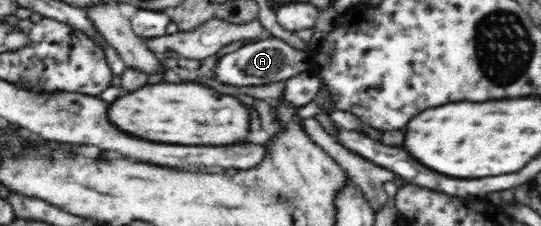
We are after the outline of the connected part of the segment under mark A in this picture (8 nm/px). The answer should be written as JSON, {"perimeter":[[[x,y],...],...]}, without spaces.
{"perimeter":[[[278,37],[246,43],[234,52],[219,56],[215,64],[215,76],[218,82],[231,86],[261,86],[269,82],[286,81],[303,72],[312,70],[308,62],[310,53],[295,49]]]}

